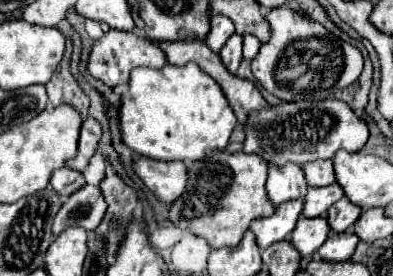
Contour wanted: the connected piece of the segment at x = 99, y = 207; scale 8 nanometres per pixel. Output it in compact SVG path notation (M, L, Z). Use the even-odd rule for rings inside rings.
M82 186L76 190L54 216L52 232L58 236L70 226L80 226L84 230L96 230L106 214L106 202L98 186Z

